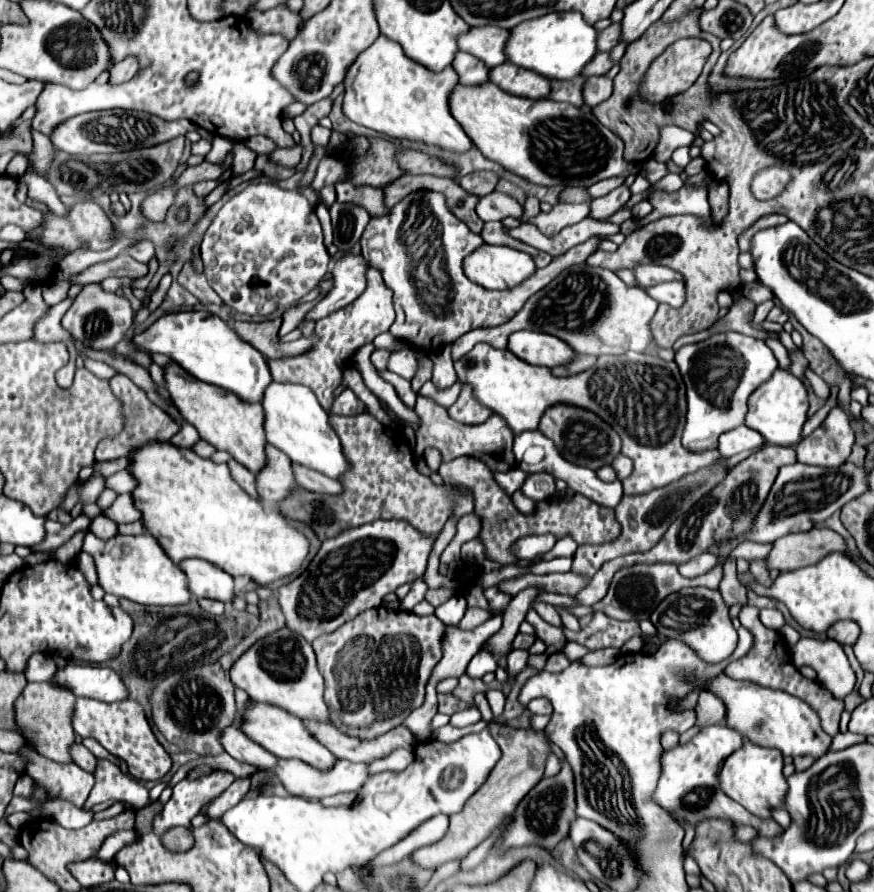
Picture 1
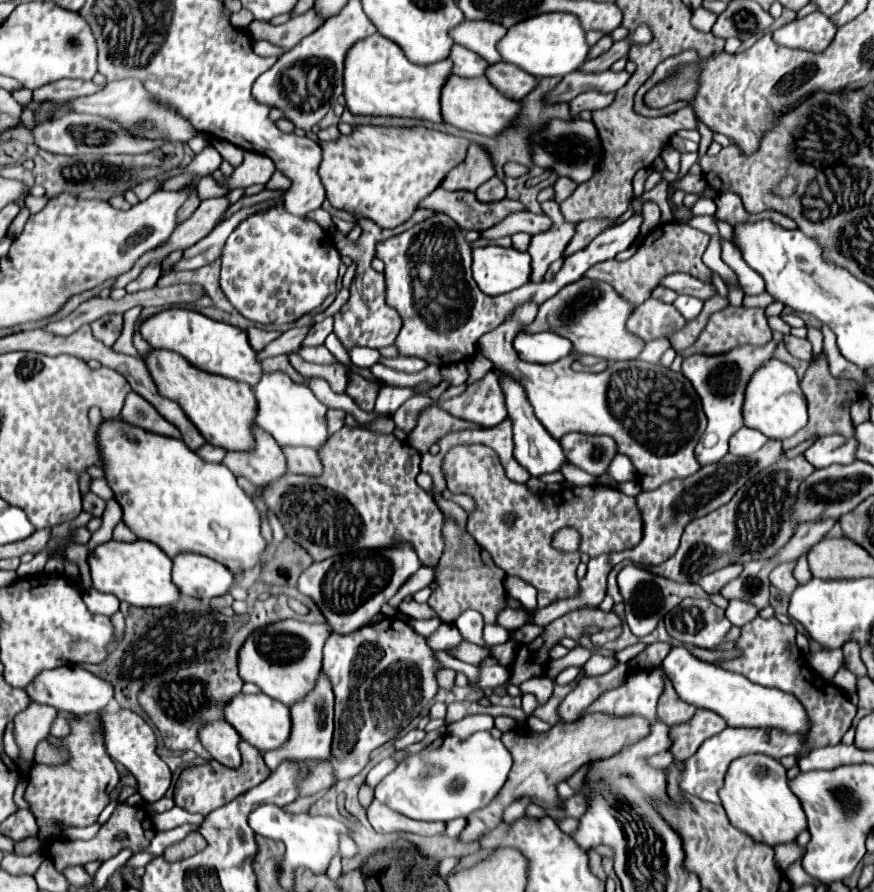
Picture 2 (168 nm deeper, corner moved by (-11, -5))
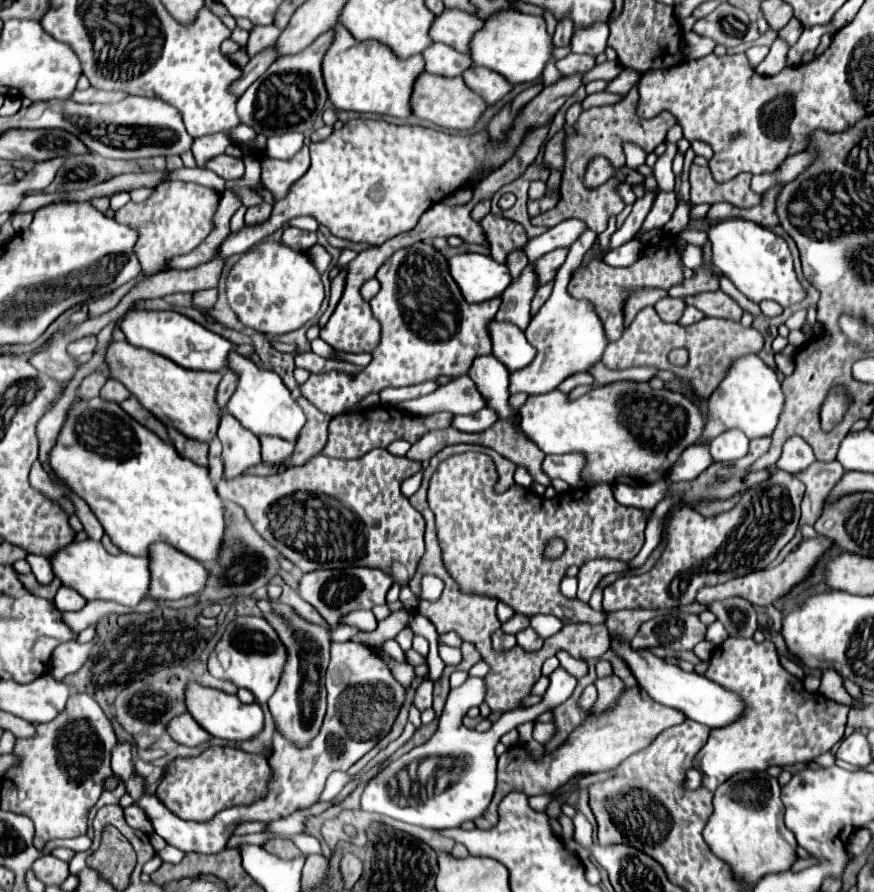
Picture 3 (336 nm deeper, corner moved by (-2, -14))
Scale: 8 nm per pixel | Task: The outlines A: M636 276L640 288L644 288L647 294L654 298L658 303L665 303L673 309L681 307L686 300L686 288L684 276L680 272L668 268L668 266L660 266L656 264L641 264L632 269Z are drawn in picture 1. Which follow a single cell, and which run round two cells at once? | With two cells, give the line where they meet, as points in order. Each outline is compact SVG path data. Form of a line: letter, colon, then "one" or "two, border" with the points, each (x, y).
A: two, border (683, 281), (663, 281), (646, 289)

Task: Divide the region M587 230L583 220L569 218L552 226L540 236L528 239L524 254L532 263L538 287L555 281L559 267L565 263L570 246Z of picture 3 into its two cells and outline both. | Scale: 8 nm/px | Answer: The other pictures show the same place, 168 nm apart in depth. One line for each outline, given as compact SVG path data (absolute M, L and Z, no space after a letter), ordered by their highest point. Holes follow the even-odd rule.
M577 218L563 220L563 222L552 226L551 229L540 236L528 239L524 254L532 263L552 250L570 248L587 230L588 227L583 220Z
M569 248L552 250L542 258L532 262L536 285L538 287L546 285L548 282L555 281L559 267L565 263L567 253L569 253Z

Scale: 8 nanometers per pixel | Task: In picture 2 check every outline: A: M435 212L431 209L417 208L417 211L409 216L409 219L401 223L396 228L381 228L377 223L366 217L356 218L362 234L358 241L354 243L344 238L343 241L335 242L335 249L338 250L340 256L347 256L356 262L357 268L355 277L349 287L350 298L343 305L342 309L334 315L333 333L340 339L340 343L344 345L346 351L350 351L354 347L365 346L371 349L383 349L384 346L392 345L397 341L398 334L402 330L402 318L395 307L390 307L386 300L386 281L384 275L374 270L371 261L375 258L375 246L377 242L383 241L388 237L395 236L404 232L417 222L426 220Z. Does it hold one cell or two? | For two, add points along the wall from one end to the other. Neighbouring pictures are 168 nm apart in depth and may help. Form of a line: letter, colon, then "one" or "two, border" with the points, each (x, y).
A: one

